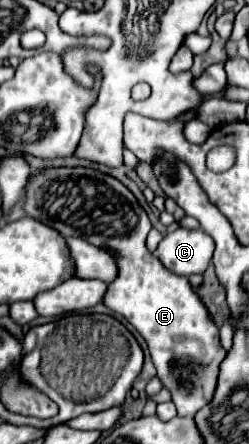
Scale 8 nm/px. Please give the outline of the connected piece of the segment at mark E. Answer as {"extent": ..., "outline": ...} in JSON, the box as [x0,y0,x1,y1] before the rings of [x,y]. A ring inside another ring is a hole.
{"extent":[23,166,227,416],"outline":[[[79,166],[35,170],[27,180],[23,196],[25,196],[23,208],[27,216],[53,226],[55,230],[63,230],[63,234],[85,238],[89,244],[99,246],[115,256],[117,276],[109,284],[103,296],[103,304],[113,312],[121,314],[123,318],[127,318],[127,322],[133,324],[137,332],[145,338],[152,362],[157,368],[157,376],[161,378],[163,386],[169,388],[173,394],[173,402],[177,404],[177,416],[193,416],[197,410],[201,410],[201,406],[205,406],[209,398],[213,398],[213,390],[217,384],[217,370],[227,352],[221,348],[219,330],[211,322],[209,312],[199,300],[199,296],[189,286],[189,280],[169,272],[159,262],[159,258],[147,250],[145,240],[151,230],[151,222],[147,218],[147,212],[139,206],[137,198],[117,178]]]}

